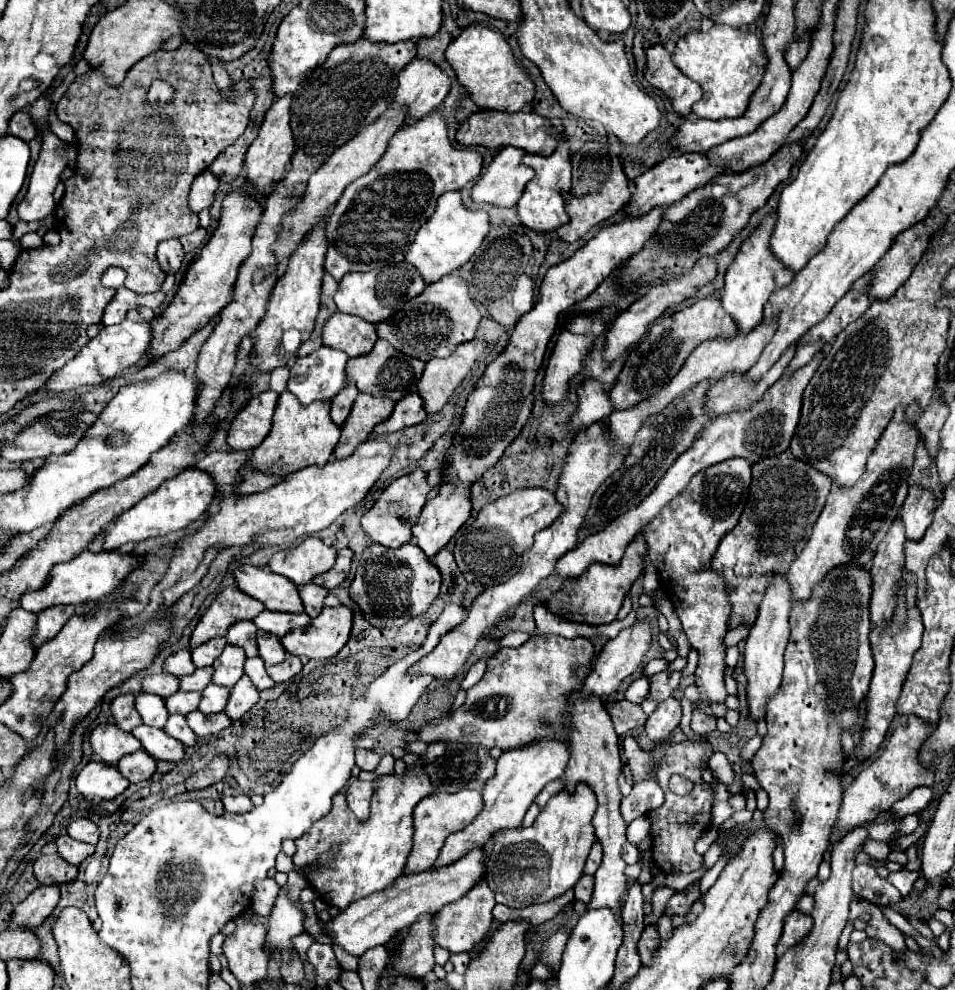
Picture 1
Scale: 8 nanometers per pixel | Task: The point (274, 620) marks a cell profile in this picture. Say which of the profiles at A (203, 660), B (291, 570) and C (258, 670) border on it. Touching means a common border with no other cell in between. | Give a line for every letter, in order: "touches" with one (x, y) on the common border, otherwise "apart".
A: apart
B: apart
C: apart

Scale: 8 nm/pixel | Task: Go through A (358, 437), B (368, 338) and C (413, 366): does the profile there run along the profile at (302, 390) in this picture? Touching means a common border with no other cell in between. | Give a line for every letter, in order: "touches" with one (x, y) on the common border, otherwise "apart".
A: apart
B: touches (337, 349)
C: touches (345, 369)

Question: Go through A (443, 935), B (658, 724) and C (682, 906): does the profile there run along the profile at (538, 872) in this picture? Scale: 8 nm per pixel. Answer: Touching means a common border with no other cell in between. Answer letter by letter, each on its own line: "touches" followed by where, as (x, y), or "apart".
A: touches (491, 889)
B: apart
C: apart

